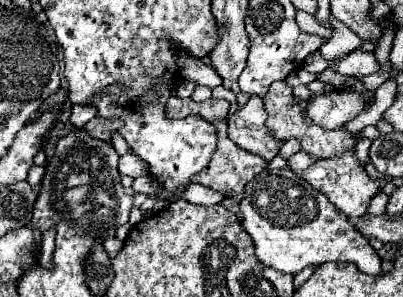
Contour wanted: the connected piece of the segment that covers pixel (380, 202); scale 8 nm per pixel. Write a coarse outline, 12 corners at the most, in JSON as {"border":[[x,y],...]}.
{"border":[[377,194],[369,204],[369,214],[383,214],[387,194]]}

